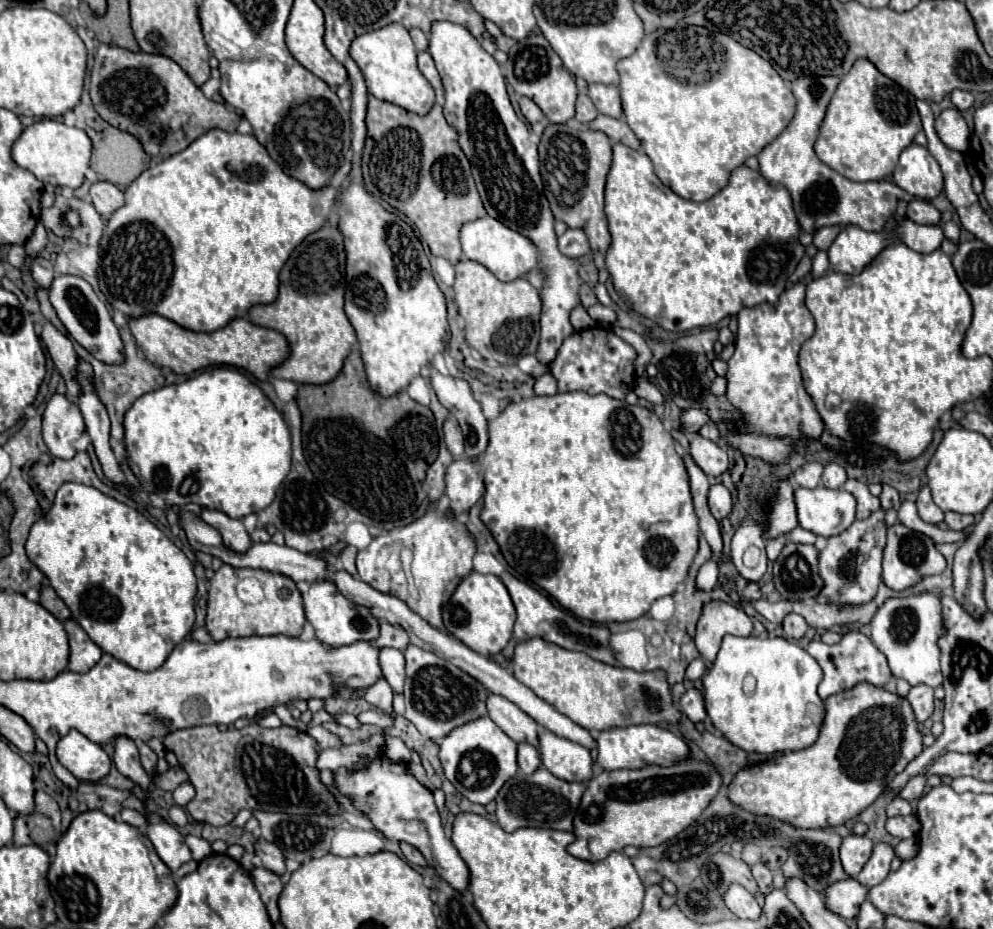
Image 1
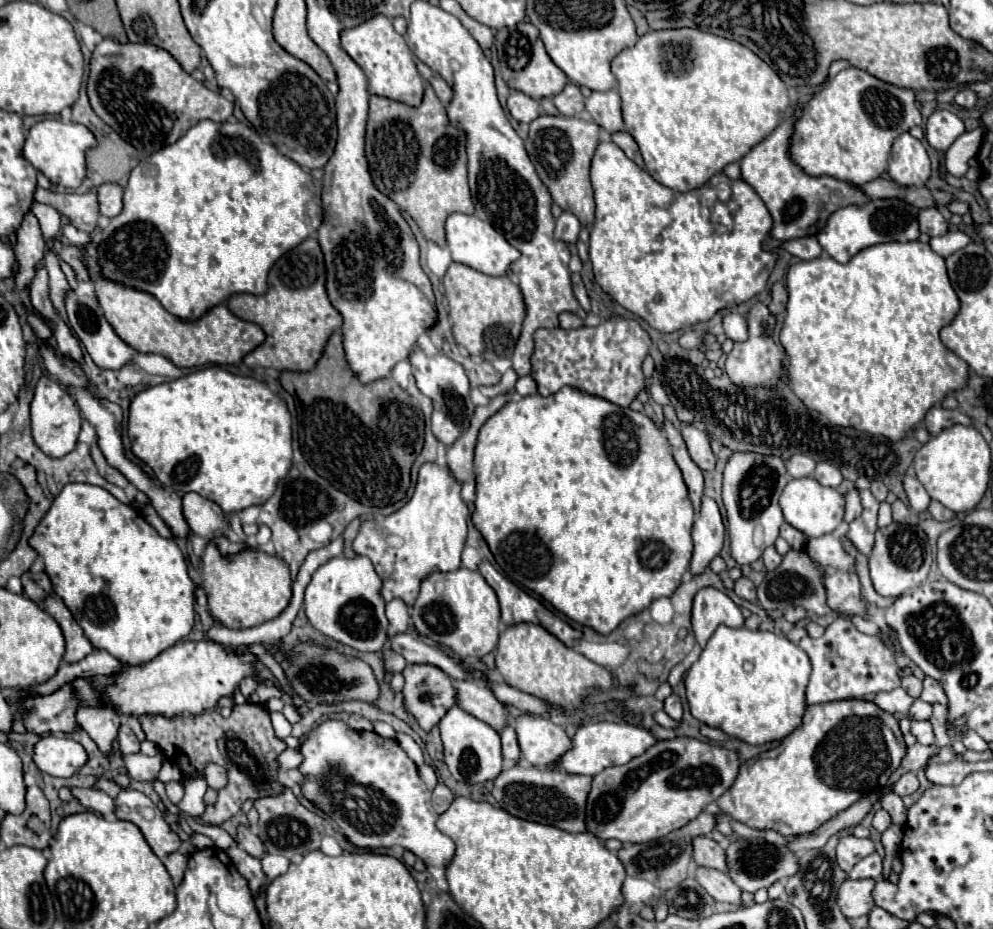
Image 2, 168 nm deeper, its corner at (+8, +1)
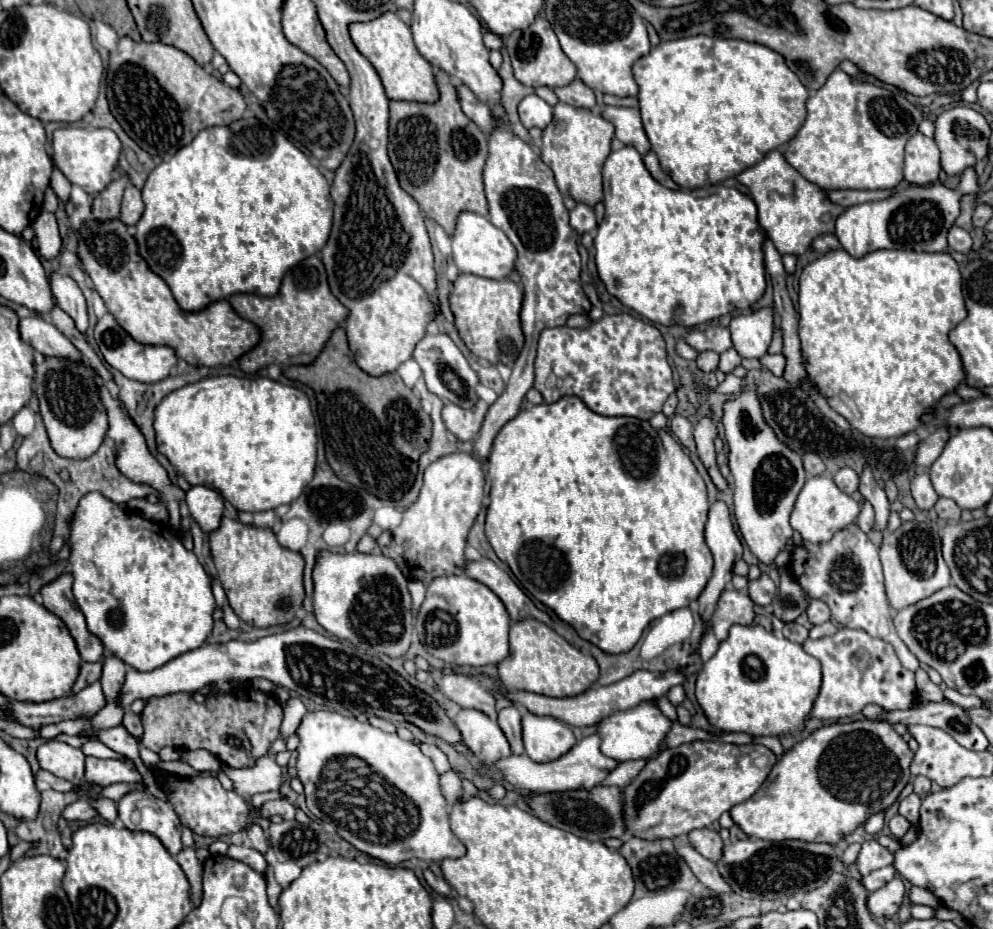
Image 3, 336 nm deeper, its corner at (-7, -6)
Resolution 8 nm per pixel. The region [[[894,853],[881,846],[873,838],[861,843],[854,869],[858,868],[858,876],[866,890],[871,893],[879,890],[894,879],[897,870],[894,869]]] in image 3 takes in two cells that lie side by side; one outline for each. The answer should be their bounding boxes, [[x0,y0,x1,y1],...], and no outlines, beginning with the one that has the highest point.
[[854,838,894,876],[860,865,897,893]]

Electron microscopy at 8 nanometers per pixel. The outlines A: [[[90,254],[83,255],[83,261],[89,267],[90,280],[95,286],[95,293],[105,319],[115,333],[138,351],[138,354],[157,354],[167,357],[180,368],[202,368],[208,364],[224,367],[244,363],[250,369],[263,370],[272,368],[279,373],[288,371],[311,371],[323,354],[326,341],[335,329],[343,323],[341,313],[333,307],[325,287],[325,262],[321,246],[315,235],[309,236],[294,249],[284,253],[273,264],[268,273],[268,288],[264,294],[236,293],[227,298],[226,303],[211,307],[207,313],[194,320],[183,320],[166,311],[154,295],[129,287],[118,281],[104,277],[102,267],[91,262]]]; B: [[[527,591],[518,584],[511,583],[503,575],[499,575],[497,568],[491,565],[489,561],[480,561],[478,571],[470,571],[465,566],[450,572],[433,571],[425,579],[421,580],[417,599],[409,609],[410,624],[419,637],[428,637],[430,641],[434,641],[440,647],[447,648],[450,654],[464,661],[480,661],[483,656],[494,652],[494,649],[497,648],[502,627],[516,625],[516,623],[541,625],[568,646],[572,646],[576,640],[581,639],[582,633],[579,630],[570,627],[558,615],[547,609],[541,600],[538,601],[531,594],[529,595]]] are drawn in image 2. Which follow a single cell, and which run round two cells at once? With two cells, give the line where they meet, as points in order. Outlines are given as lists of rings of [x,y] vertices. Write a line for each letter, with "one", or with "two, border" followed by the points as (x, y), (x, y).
A: two, border (226, 303), (234, 314), (256, 323), (264, 333), (264, 339), (242, 358), (242, 362)
B: two, border (478, 570), (486, 584), (496, 595), (501, 627)

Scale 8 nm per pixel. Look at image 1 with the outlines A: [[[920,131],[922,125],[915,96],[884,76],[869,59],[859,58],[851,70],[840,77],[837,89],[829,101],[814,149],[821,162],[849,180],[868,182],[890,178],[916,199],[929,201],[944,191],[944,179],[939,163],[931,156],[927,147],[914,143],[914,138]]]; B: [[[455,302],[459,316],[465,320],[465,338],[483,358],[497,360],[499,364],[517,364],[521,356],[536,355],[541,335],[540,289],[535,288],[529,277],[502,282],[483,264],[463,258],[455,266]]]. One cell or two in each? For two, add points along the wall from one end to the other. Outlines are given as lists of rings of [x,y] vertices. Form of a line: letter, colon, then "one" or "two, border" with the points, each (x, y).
A: two, border (913, 143), (899, 155), (890, 178)
B: one

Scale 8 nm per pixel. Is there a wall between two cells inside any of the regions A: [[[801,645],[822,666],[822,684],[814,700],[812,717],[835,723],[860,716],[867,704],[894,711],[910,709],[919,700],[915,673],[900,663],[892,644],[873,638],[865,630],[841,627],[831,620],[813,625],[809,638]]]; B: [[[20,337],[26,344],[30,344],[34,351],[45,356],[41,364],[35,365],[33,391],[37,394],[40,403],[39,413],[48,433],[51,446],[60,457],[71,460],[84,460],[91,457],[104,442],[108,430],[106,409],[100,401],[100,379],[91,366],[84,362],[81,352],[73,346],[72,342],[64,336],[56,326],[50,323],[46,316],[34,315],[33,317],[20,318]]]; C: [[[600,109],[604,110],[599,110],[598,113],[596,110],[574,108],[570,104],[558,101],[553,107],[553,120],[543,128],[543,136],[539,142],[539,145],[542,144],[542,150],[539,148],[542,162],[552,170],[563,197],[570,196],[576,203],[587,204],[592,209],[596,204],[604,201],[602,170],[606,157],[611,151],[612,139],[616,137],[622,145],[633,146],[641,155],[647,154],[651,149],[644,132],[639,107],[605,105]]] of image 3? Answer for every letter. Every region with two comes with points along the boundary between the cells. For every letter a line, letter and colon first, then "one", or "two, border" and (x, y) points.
A: two, border (839, 626), (831, 635), (825, 635), (817, 639), (809, 638)
B: two, border (45, 357), (58, 356), (80, 364), (84, 362)
C: two, border (599, 112), (613, 126), (615, 136)

